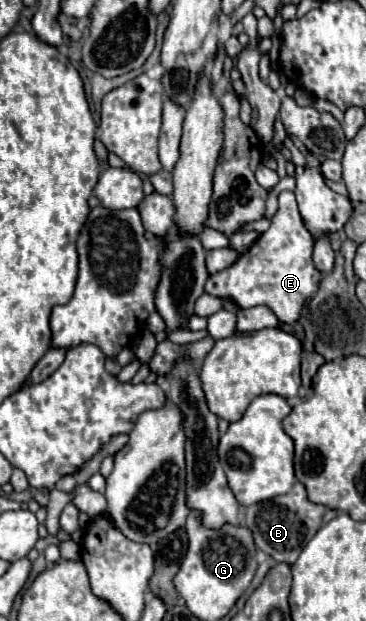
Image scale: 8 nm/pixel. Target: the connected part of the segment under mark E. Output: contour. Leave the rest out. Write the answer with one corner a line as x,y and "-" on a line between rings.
279,194
279,210
271,218
269,230
263,232
255,244
237,258
233,266
213,274
205,284
205,292
227,298
239,308
253,308
263,304
271,308
281,322
293,324
299,320
305,300
317,292
321,282
321,272
315,268
311,252
313,236
309,230
305,230
301,214
287,214
287,206
281,206

